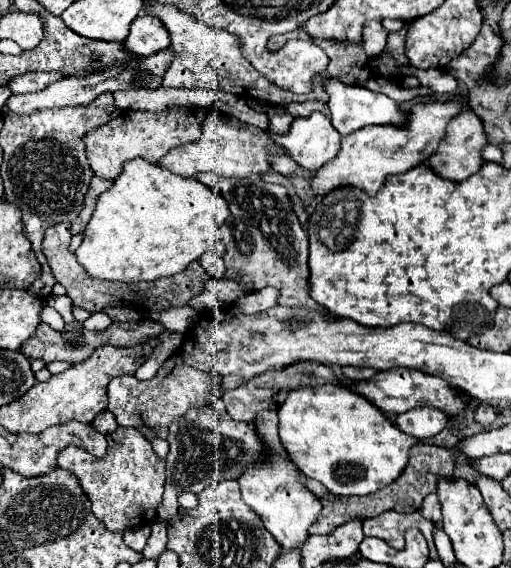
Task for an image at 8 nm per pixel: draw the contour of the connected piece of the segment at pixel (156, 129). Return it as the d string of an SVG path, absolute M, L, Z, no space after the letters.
M170 108L164 114L138 114L138 112L124 112L118 118L110 120L108 124L92 130L88 138L84 138L88 160L96 176L102 178L116 178L124 162L134 158L148 158L148 162L160 162L170 150L198 142L202 136L202 124L186 124L186 110L184 108Z

